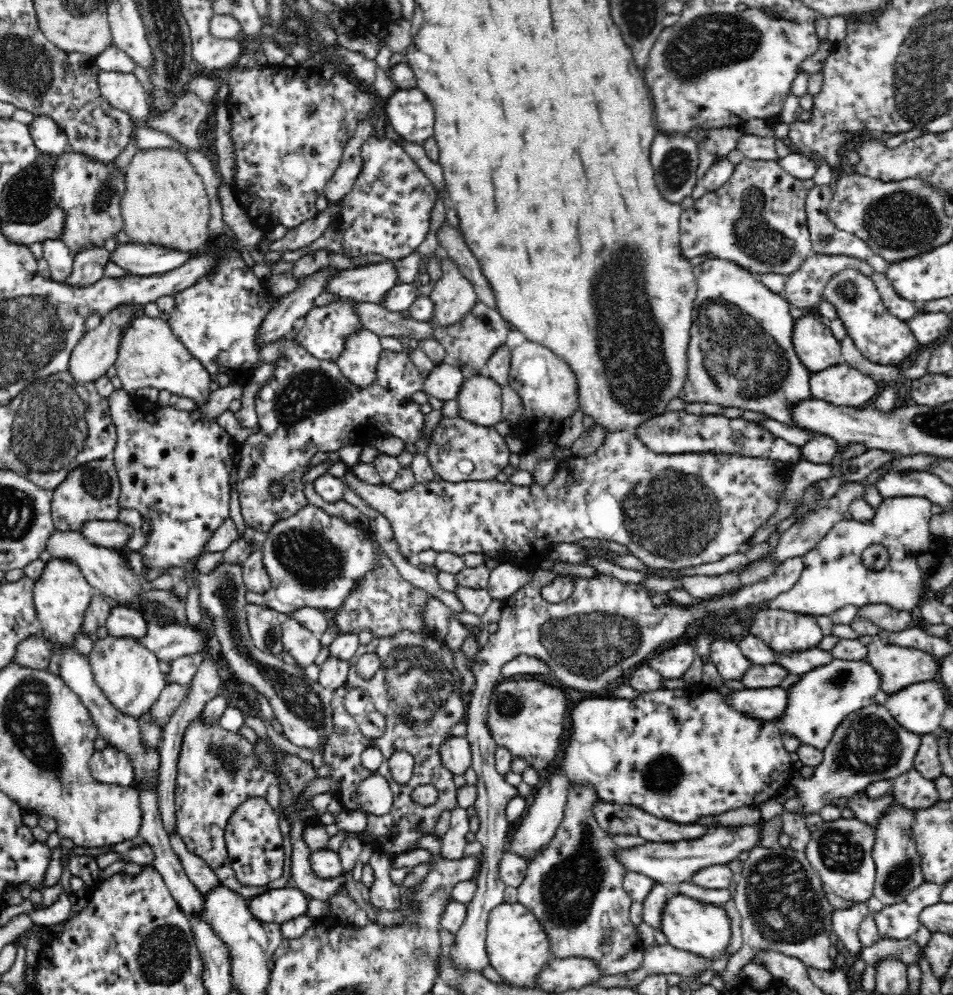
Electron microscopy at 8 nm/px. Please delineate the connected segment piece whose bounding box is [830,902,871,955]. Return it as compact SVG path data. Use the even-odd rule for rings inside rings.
M852 902L852 906L847 909L835 909L830 916L832 928L836 932L840 942L844 944L845 950L852 954L860 955L864 946L858 938L860 923L871 914L867 903Z

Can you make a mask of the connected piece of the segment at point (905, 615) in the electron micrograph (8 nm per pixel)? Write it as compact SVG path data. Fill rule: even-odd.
M884 603L866 604L866 606L858 607L858 615L876 624L880 629L891 632L907 630L912 624L910 611L898 611Z

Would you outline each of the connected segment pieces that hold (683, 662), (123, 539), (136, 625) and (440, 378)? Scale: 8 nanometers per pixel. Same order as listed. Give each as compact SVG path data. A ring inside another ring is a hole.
M678 643L652 656L645 664L666 679L682 678L694 662L696 653L694 646Z
M94 520L85 523L78 531L95 546L111 549L126 548L129 540L134 536L134 528L122 524L117 520Z
M114 605L105 626L108 636L140 640L147 634L149 621L146 614L135 607Z
M449 361L436 365L423 380L422 390L438 400L456 400L464 382L464 374Z

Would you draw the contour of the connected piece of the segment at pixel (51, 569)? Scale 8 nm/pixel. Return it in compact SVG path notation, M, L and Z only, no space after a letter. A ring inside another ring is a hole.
M51 559L45 564L44 571L35 582L33 591L35 611L41 625L39 635L46 642L52 642L54 647L60 649L74 647L75 636L81 633L83 628L84 612L98 591L86 581L82 571L74 563L58 559Z

